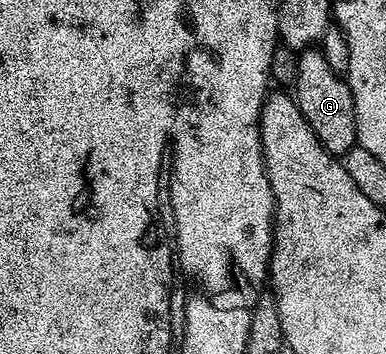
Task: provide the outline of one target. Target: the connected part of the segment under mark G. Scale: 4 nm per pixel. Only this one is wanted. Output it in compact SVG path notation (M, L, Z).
M311 47L298 53L298 80L296 82L296 100L304 119L312 127L316 139L329 153L344 155L353 149L357 139L356 111L354 110L354 96L349 84L338 78L336 70L330 66L330 61L318 50Z

